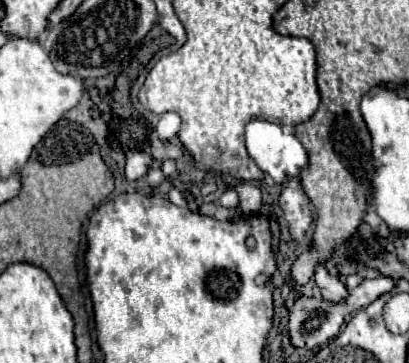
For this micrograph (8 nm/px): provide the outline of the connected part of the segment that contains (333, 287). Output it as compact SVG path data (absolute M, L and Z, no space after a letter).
M318 265L318 267L316 267L316 271L314 271L314 281L320 283L322 297L324 297L326 301L340 303L340 301L346 299L348 289L344 287L344 283L342 283L336 275L330 275L324 265Z

